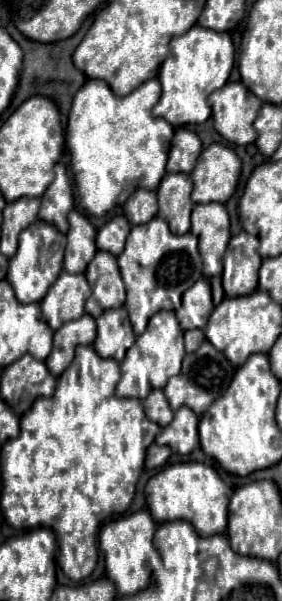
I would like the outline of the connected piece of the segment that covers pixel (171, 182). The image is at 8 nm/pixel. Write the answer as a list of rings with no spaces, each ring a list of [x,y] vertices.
[[[165,174],[157,190],[159,216],[169,224],[173,234],[185,234],[191,228],[191,190],[193,182],[189,174]]]

